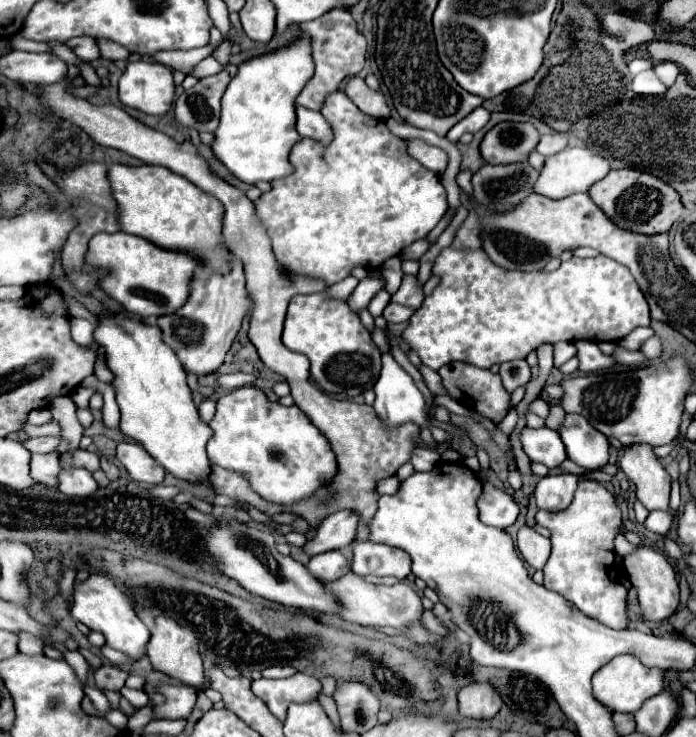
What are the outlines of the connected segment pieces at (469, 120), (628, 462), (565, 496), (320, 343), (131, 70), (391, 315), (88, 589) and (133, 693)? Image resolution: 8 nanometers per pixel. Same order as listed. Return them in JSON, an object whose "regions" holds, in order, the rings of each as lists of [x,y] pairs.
{"regions":[[[[478,107],[478,109],[474,109],[470,115],[466,115],[460,123],[456,123],[456,125],[446,133],[446,139],[452,141],[452,143],[456,143],[462,133],[466,133],[466,131],[476,133],[478,129],[482,129],[482,127],[488,123],[488,119],[490,119],[490,113],[488,113],[484,107]]],[[[648,445],[626,447],[618,465],[636,485],[636,497],[648,511],[666,511],[674,519],[678,519],[680,513],[672,507],[668,509],[672,479],[652,453],[652,447]]],[[[572,473],[542,477],[534,489],[536,507],[546,511],[566,509],[572,503],[576,485],[578,485],[578,475],[572,475]]],[[[326,291],[296,295],[290,301],[282,341],[290,351],[304,353],[310,359],[310,375],[326,393],[346,393],[356,397],[372,389],[380,375],[380,351],[360,323],[358,315],[344,301],[332,299]]],[[[128,61],[120,77],[120,101],[146,115],[166,115],[172,107],[176,85],[172,69],[154,61]]],[[[390,303],[384,309],[382,317],[388,323],[404,323],[404,321],[408,321],[412,317],[412,313],[414,313],[414,309],[410,309],[410,307],[404,307],[404,305],[398,305],[398,303]]],[[[94,573],[84,583],[78,583],[76,585],[76,595],[74,595],[72,615],[74,615],[76,621],[84,623],[92,631],[102,633],[106,637],[108,647],[114,647],[116,651],[124,653],[132,661],[140,661],[146,655],[146,645],[150,641],[150,631],[136,617],[130,599],[124,595],[124,591],[120,587],[114,585],[114,581],[110,577]]],[[[122,687],[122,691],[120,691],[120,695],[122,697],[126,697],[136,709],[140,709],[140,707],[146,707],[148,705],[148,695],[140,689],[140,691],[136,691],[136,689],[128,689],[128,687]]]]}

